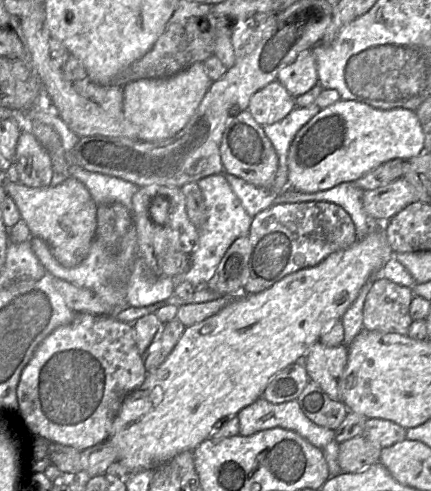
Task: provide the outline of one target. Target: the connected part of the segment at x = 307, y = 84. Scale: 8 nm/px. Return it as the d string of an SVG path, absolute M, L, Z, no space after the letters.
M312 49L301 51L293 62L279 71L277 80L294 97L312 89L319 82L316 59Z

